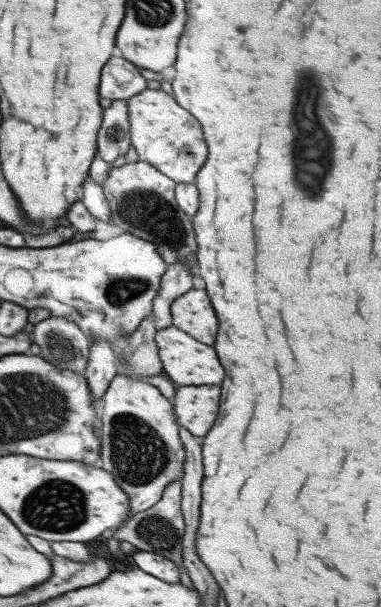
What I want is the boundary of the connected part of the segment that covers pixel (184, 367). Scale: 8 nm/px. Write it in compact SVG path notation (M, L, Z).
M165 327L155 333L155 342L158 346L160 362L163 366L163 375L167 377L174 385L221 385L224 379L224 369L218 361L216 350L213 346L206 345L197 339L194 339L189 333L174 327Z

